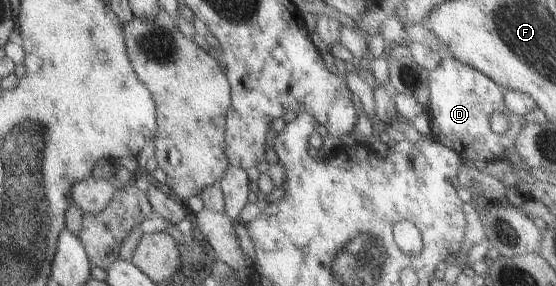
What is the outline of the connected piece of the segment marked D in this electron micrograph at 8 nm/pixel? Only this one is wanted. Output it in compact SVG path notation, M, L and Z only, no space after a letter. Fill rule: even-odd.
M442 58L440 63L434 69L427 70L428 73L428 128L429 135L438 143L457 153L462 161L483 161L490 163L492 161L502 161L507 159L507 154L514 152L514 141L518 131L524 127L523 116L510 113L504 103L502 103L502 93L504 88L473 67L462 63L454 58ZM491 122L502 123L503 130L495 133L490 130Z

